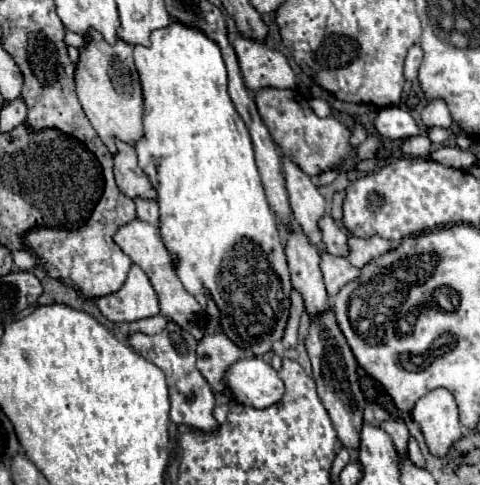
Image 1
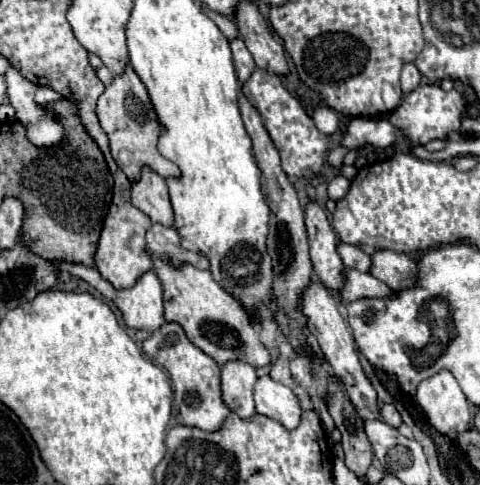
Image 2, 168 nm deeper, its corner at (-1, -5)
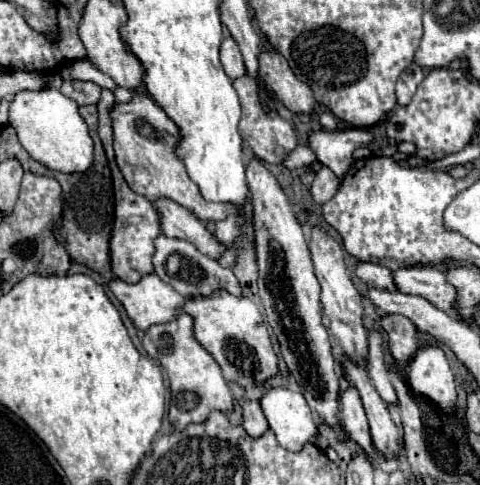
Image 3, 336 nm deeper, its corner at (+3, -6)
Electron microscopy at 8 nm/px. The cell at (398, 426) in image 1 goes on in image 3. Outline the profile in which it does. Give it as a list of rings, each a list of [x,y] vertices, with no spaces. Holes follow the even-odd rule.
[[[371,332],[371,338],[369,338],[367,372],[369,372],[369,378],[375,386],[375,390],[383,398],[383,402],[389,406],[397,406],[397,396],[395,396],[395,390],[389,382],[389,376],[387,376],[387,370],[383,364],[383,348],[381,348],[381,334],[379,332]]]

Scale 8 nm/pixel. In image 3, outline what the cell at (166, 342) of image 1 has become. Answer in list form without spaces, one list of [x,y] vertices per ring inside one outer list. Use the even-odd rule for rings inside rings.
[[[179,314],[171,322],[151,326],[143,336],[143,348],[167,370],[167,376],[171,380],[171,394],[177,396],[173,400],[175,404],[171,404],[169,408],[169,420],[177,430],[183,430],[189,422],[205,422],[209,412],[215,408],[223,412],[233,410],[233,394],[221,376],[219,364],[211,358],[207,350],[203,350],[195,342],[191,334],[191,316]]]

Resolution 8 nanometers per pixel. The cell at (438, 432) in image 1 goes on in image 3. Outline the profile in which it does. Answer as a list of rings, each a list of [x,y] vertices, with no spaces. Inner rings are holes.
[[[439,346],[423,348],[409,364],[409,386],[415,394],[421,394],[435,402],[443,414],[453,414],[457,408],[455,376]]]

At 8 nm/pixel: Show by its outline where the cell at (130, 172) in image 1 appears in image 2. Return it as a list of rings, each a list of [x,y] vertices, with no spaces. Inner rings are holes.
[[[143,169],[141,179],[133,183],[131,201],[137,209],[147,213],[153,223],[173,227],[175,217],[173,217],[173,207],[171,207],[167,183],[151,169]]]

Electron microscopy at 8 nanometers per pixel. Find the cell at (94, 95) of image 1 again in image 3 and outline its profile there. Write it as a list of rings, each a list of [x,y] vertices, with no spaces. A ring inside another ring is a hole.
[[[135,92],[129,102],[125,104],[115,102],[115,106],[109,110],[109,116],[113,126],[113,150],[117,166],[123,172],[125,182],[131,186],[131,190],[145,196],[149,202],[167,196],[177,204],[185,206],[187,210],[191,210],[201,222],[219,220],[225,218],[229,212],[235,212],[233,206],[215,204],[201,198],[197,184],[187,176],[183,162],[175,156],[175,146],[179,142],[177,126],[167,118],[167,114],[153,102],[149,94]],[[139,170],[149,172],[149,184],[135,184],[135,172]]]

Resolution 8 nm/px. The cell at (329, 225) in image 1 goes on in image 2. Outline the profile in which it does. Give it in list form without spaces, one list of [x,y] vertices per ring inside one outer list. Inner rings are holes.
[[[341,243],[339,245],[339,255],[341,255],[347,269],[357,269],[361,273],[371,271],[371,257],[367,253],[363,253],[359,247]]]

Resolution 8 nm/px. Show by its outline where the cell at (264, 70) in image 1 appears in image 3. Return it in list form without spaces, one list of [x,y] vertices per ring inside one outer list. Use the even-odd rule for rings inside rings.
[[[225,38],[223,44],[221,44],[221,64],[223,64],[225,74],[231,80],[235,80],[235,78],[239,78],[247,72],[243,56],[241,56],[241,52],[237,48],[237,42],[233,38]]]

